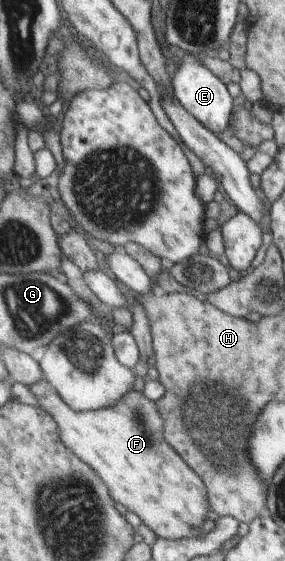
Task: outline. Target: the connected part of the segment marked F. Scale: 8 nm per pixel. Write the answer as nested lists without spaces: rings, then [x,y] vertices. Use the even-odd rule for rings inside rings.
[[[47,381],[29,386],[29,391],[39,401],[41,407],[58,421],[62,440],[77,455],[83,455],[83,459],[87,459],[87,463],[91,463],[91,467],[95,468],[96,474],[99,473],[110,488],[114,500],[120,503],[124,510],[135,513],[139,521],[152,530],[157,538],[186,540],[203,535],[201,525],[209,511],[205,487],[178,452],[163,441],[162,417],[158,414],[154,401],[148,400],[142,392],[136,392],[131,388],[126,392],[125,399],[115,402],[111,407],[78,412],[69,407]]]

